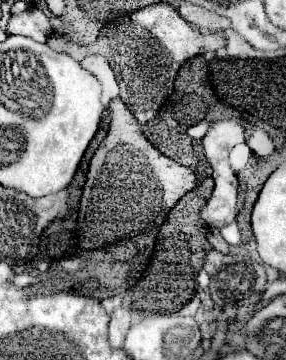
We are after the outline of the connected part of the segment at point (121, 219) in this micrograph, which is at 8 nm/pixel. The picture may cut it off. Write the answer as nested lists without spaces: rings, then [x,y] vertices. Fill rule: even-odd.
[[[121,98],[109,104],[109,118],[109,132],[91,158],[79,204],[77,246],[87,250],[157,230],[177,200],[195,188],[195,174],[147,142]]]

